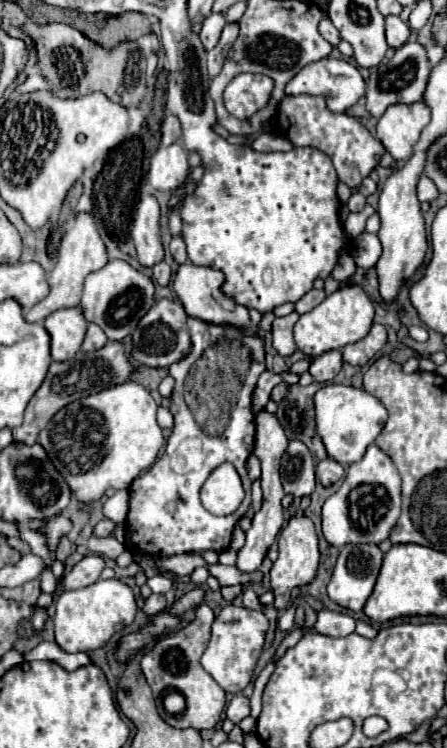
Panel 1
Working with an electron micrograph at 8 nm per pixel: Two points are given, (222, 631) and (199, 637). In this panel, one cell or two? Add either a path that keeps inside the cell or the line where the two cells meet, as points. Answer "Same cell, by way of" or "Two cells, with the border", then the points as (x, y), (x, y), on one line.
Two cells, with the border (215, 617), (211, 630), (211, 639), (205, 653), (201, 656), (201, 664), (227, 693)

